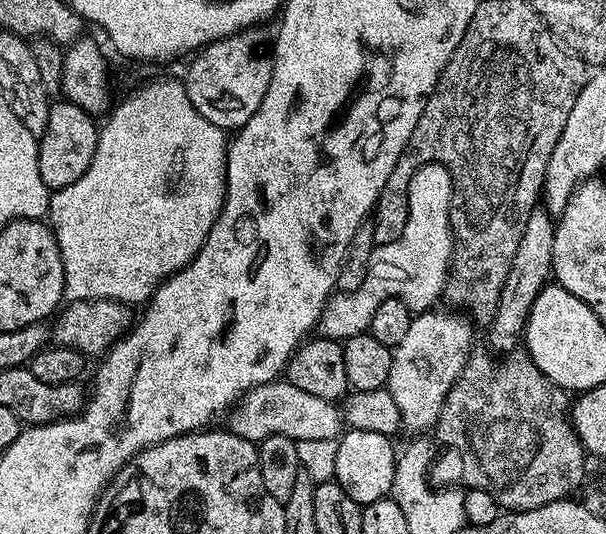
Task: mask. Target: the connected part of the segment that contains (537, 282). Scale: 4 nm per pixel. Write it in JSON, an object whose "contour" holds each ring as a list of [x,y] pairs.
{"contour":[[[539,206],[528,214],[528,222],[524,222],[524,230],[520,234],[520,246],[516,246],[516,254],[512,258],[512,266],[506,275],[504,286],[500,290],[498,308],[494,317],[488,321],[490,328],[486,336],[498,354],[509,353],[512,345],[526,331],[526,319],[530,317],[530,307],[535,297],[546,287],[552,276],[552,246],[554,245],[554,226],[556,220]]]}

